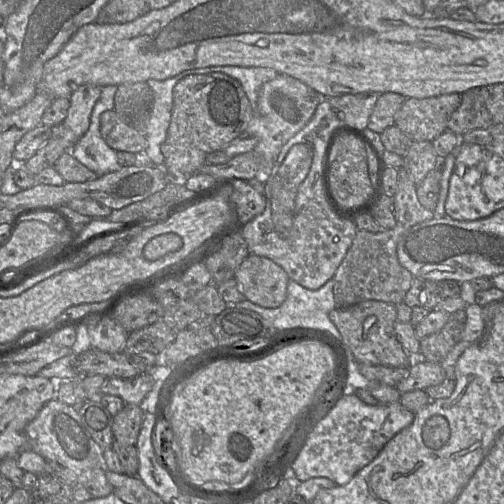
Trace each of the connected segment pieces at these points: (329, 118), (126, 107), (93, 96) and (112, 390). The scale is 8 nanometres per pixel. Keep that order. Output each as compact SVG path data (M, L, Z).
M329 99L320 103L311 120L283 146L264 184L266 207L241 231L249 254L264 256L281 266L289 279L316 290L333 278L357 227L339 219L324 196L323 179L335 134L346 123L338 118Z
M147 82L124 83L117 86L113 110L145 136L152 102L153 92Z
M85 84L70 96L70 106L63 124L75 135L76 141L88 130L92 110L100 97L102 87Z
M150 372L134 378L111 377L100 388L100 394L118 396L126 404L140 405L155 384L154 376Z

